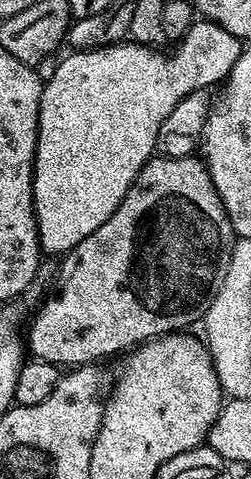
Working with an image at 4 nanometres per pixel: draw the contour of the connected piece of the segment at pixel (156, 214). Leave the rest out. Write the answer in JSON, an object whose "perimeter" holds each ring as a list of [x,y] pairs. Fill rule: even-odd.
{"perimeter":[[[164,157],[154,158],[152,161],[143,165],[141,172],[135,177],[131,189],[127,189],[127,197],[91,233],[91,237],[83,237],[75,249],[71,249],[60,260],[61,268],[57,271],[57,288],[46,297],[41,303],[41,308],[33,315],[33,324],[27,327],[27,351],[34,359],[41,359],[45,363],[55,363],[66,365],[93,365],[98,361],[105,361],[108,355],[120,356],[130,349],[136,349],[143,343],[149,342],[150,339],[159,339],[162,335],[171,335],[180,332],[182,329],[189,329],[193,322],[204,320],[208,307],[215,299],[219,290],[219,285],[223,282],[223,277],[227,274],[227,267],[231,264],[231,255],[234,247],[235,236],[233,226],[225,212],[223,201],[211,181],[211,173],[205,167],[200,158],[190,157],[187,159],[167,159]]]}

